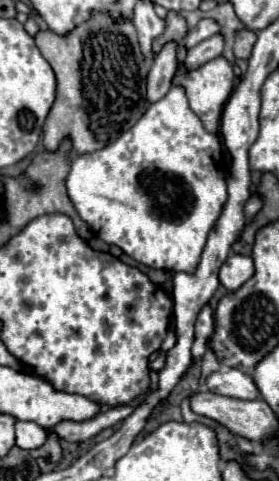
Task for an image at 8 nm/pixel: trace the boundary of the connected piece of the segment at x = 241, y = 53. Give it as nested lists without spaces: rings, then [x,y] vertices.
[[[241,30],[237,34],[237,40],[235,40],[235,46],[233,46],[233,52],[235,52],[235,58],[237,60],[247,60],[251,56],[251,48],[255,46],[255,32],[251,30]]]

